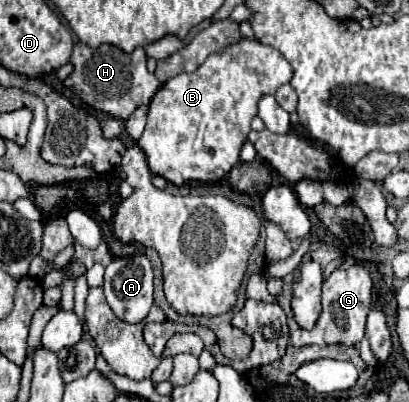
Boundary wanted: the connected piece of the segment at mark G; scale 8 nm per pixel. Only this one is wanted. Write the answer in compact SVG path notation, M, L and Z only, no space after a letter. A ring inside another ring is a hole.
M360 264L350 266L348 270L334 270L322 286L322 316L316 322L312 330L296 330L290 334L292 346L304 346L304 344L346 344L356 346L364 336L364 324L366 316L373 307L372 292L373 283L366 268Z

